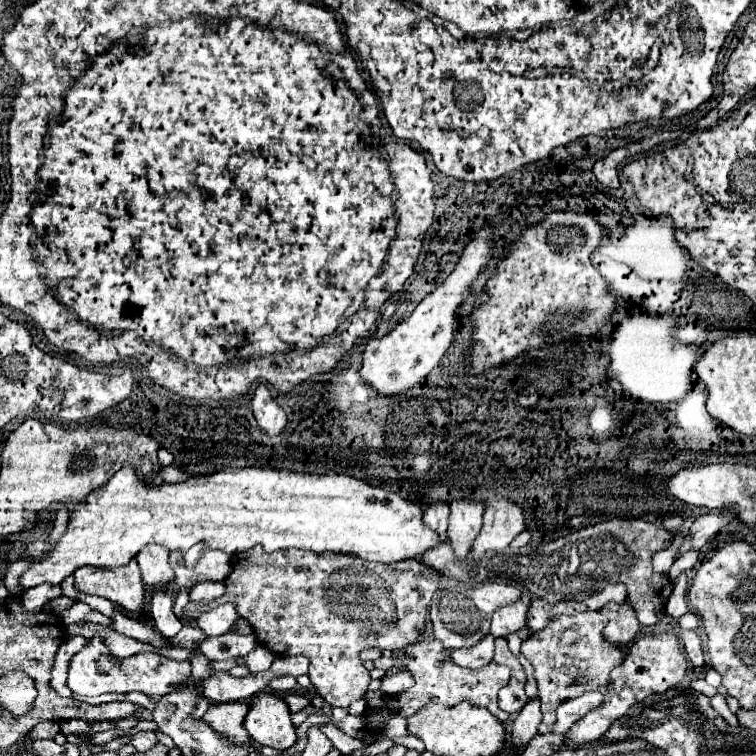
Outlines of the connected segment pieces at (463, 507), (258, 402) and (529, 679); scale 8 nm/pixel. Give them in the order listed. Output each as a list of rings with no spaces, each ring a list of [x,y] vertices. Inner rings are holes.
[[[454,500],[450,504],[450,524],[448,524],[448,544],[454,550],[456,560],[466,560],[472,542],[482,528],[484,506],[476,500]]]
[[[260,384],[254,392],[252,412],[254,412],[254,418],[260,426],[260,430],[266,432],[268,436],[276,436],[276,434],[284,432],[286,412],[272,400],[272,396],[264,384]]]
[[[522,654],[518,656],[518,660],[520,660],[520,664],[522,664],[524,670],[526,670],[526,696],[528,696],[528,700],[532,700],[532,698],[538,696],[536,680],[534,680],[534,676],[532,676],[532,664],[528,664],[528,660],[522,658]]]

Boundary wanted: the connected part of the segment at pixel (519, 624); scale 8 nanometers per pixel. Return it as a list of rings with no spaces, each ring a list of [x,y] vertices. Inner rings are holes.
[[[516,602],[514,606],[504,606],[496,610],[496,614],[492,616],[490,634],[494,638],[506,638],[508,634],[526,628],[526,612],[528,606],[524,602]]]

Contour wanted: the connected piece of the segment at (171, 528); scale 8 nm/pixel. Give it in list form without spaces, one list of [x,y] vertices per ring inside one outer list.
[[[124,466],[120,468],[112,480],[106,486],[100,486],[100,490],[94,490],[84,504],[78,504],[74,508],[74,512],[70,514],[70,526],[66,530],[66,534],[62,536],[62,540],[56,546],[50,546],[48,542],[36,542],[30,544],[24,550],[24,556],[32,560],[30,568],[22,574],[20,584],[24,590],[38,586],[38,584],[60,584],[66,576],[70,576],[76,568],[80,566],[126,566],[132,558],[138,556],[138,552],[148,546],[148,544],[160,544],[164,548],[168,548],[170,552],[180,552],[180,556],[184,558],[184,554],[198,542],[206,544],[206,550],[222,550],[226,554],[238,554],[244,550],[250,550],[252,546],[260,544],[264,546],[266,552],[274,552],[274,550],[286,550],[286,548],[300,548],[300,550],[310,550],[314,554],[324,554],[324,552],[336,552],[336,554],[350,554],[350,556],[360,556],[362,560],[370,560],[370,562],[382,562],[382,564],[390,564],[390,562],[398,562],[404,558],[420,558],[428,548],[434,548],[440,544],[438,534],[432,532],[430,528],[424,526],[422,522],[422,508],[416,502],[408,502],[404,498],[400,498],[394,492],[388,492],[384,486],[378,484],[370,484],[364,480],[356,480],[352,476],[338,476],[338,474],[322,474],[322,476],[312,476],[312,474],[302,474],[302,472],[290,472],[290,470],[272,470],[272,468],[258,468],[258,466],[246,466],[246,468],[222,468],[216,474],[206,474],[206,476],[192,476],[180,484],[164,484],[164,486],[144,486],[136,474],[134,468]]]

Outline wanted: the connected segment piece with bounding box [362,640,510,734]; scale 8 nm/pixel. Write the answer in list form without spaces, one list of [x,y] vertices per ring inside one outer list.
[[[430,640],[430,642],[422,642],[422,644],[410,644],[404,652],[404,662],[406,662],[406,670],[414,676],[414,686],[396,695],[385,695],[382,698],[382,704],[378,704],[378,706],[368,706],[364,712],[365,716],[362,718],[366,729],[369,731],[380,734],[392,715],[400,715],[404,718],[412,716],[412,714],[416,714],[416,710],[420,710],[422,706],[426,706],[430,702],[454,706],[454,704],[468,700],[474,706],[488,708],[500,722],[510,720],[510,714],[500,710],[500,706],[498,706],[498,690],[502,686],[506,686],[510,680],[508,666],[488,664],[480,670],[460,668],[458,664],[454,664],[448,658],[448,650],[438,640]]]

